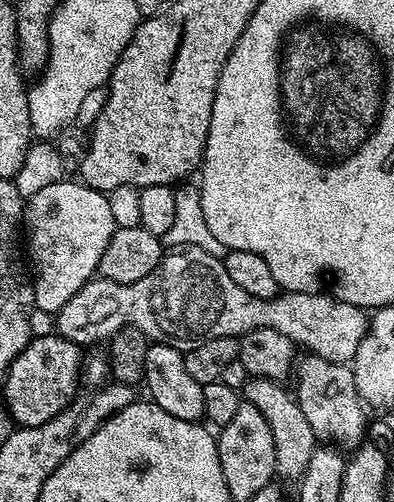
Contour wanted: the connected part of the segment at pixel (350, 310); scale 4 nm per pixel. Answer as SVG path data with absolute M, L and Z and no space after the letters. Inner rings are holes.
M181 246L172 248L161 257L160 262L150 272L150 276L142 276L142 280L134 280L134 284L118 284L114 280L96 276L88 282L54 315L55 333L61 338L75 342L81 348L87 348L91 342L99 338L111 339L112 335L123 326L138 328L145 334L149 343L170 345L180 351L187 352L198 348L198 344L206 344L206 340L215 338L239 339L241 335L254 328L274 328L274 332L282 332L282 336L290 336L297 347L303 348L309 354L322 356L322 360L331 362L351 363L358 352L358 344L368 331L369 315L361 307L354 304L339 302L327 292L307 294L306 292L281 292L275 298L259 298L250 296L230 280L223 261L196 246Z

